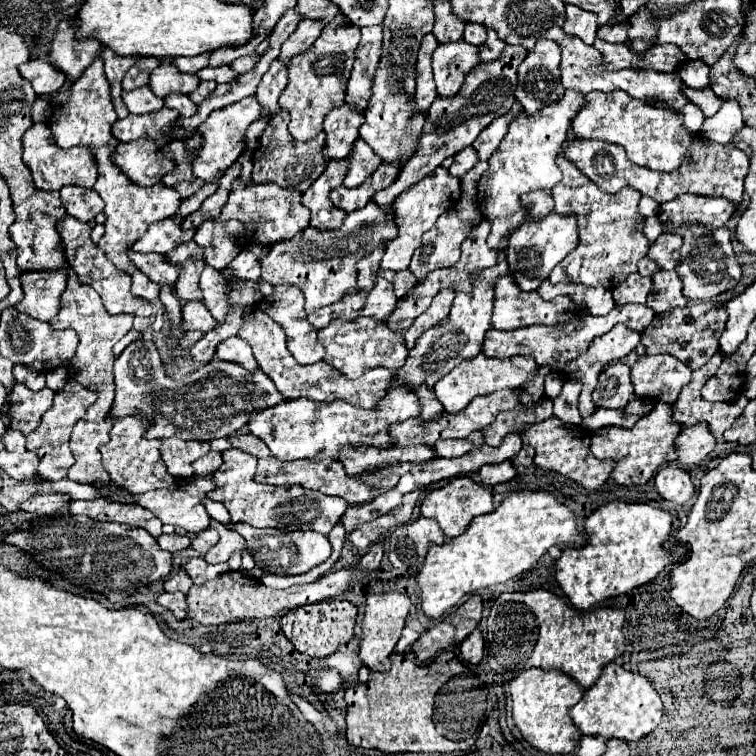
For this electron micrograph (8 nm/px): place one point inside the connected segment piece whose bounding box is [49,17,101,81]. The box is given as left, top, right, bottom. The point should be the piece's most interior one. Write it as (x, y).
(70, 55)

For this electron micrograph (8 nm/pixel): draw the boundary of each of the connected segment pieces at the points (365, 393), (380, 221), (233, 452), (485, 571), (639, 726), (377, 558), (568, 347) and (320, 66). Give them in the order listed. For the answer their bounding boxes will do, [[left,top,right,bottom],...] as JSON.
[[239,305,393,409],[263,201,397,313],[213,449,347,535],[417,491,585,619],[569,663,663,743],[187,543,383,625],[483,305,655,371],[279,15,361,141]]

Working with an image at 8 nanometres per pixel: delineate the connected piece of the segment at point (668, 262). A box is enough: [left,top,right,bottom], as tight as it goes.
[649,233,683,269]

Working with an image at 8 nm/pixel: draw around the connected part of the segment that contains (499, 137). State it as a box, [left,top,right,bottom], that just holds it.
[473,103,521,161]

